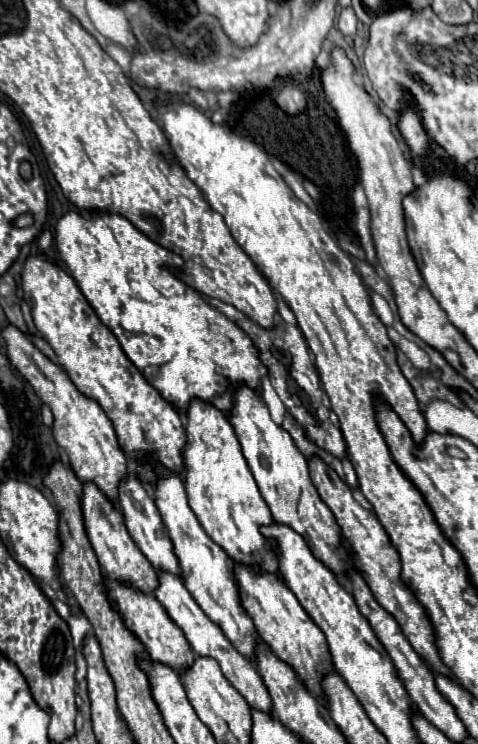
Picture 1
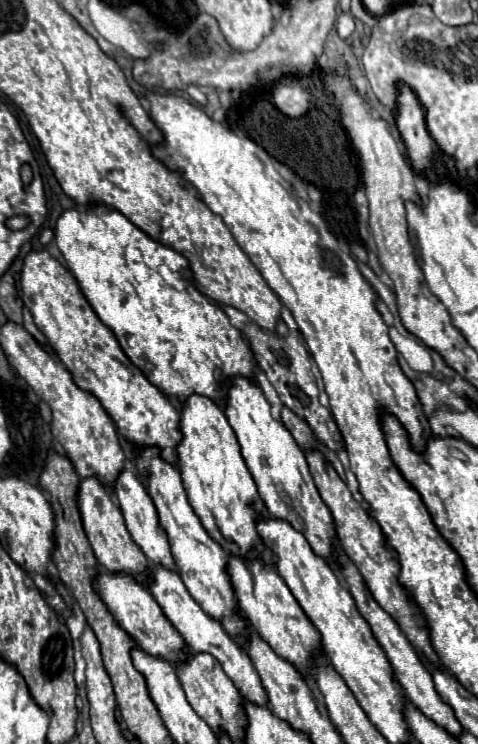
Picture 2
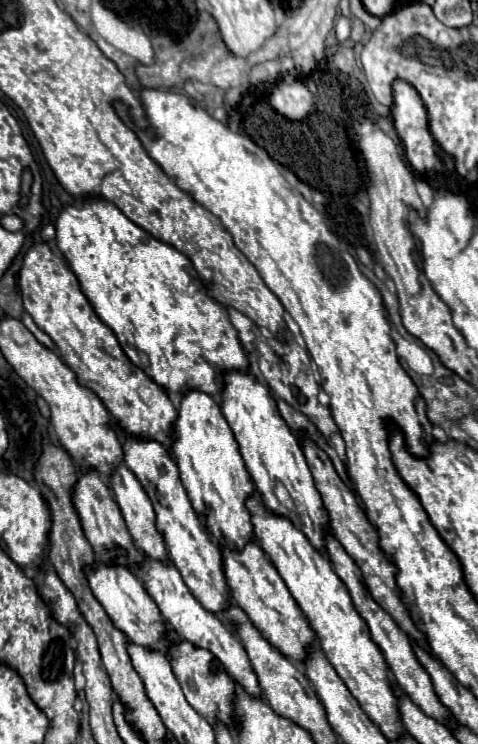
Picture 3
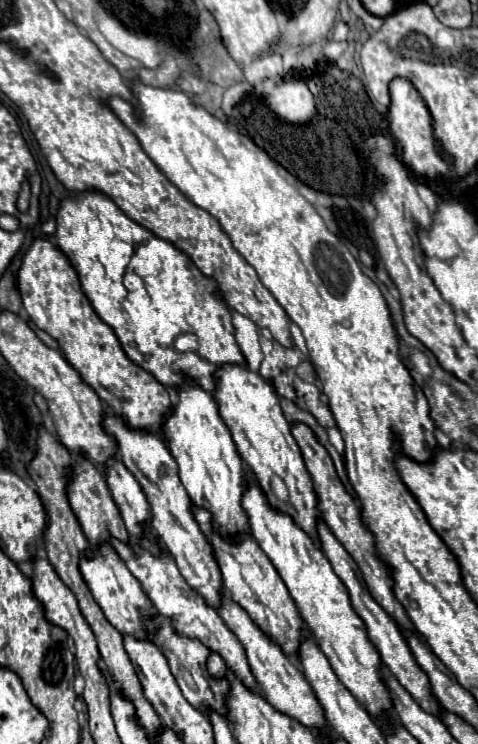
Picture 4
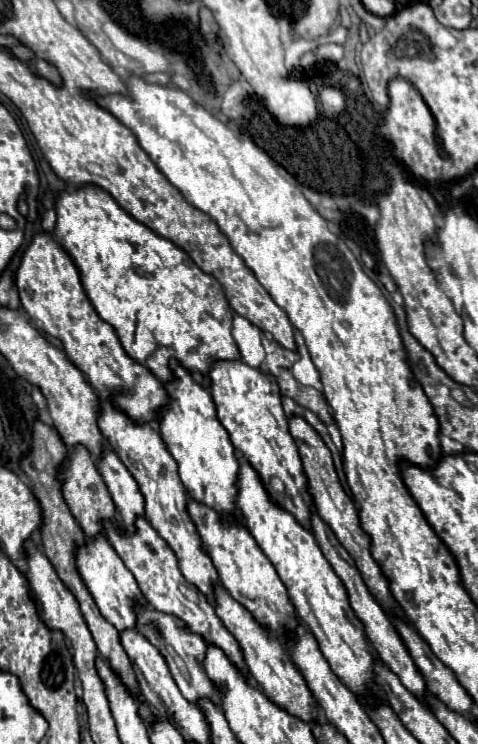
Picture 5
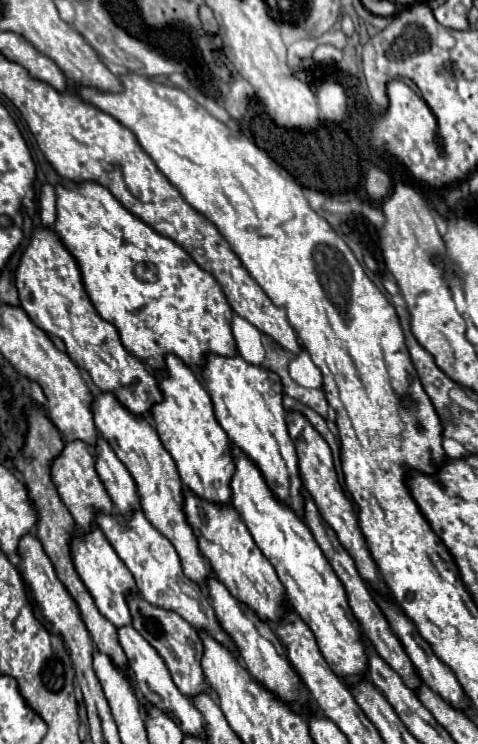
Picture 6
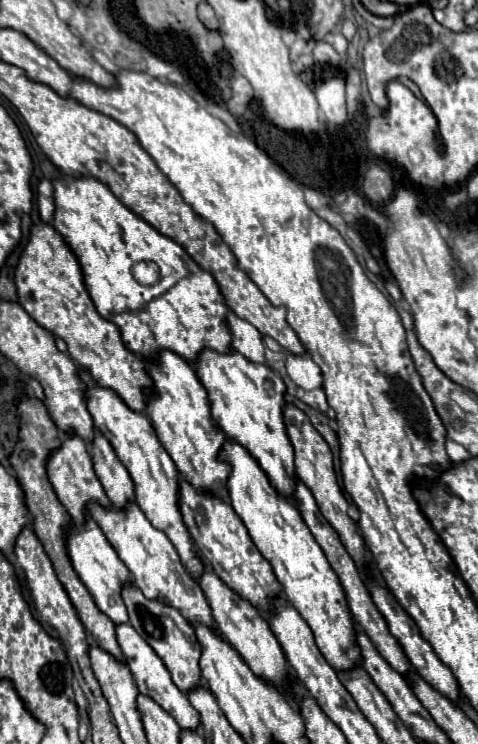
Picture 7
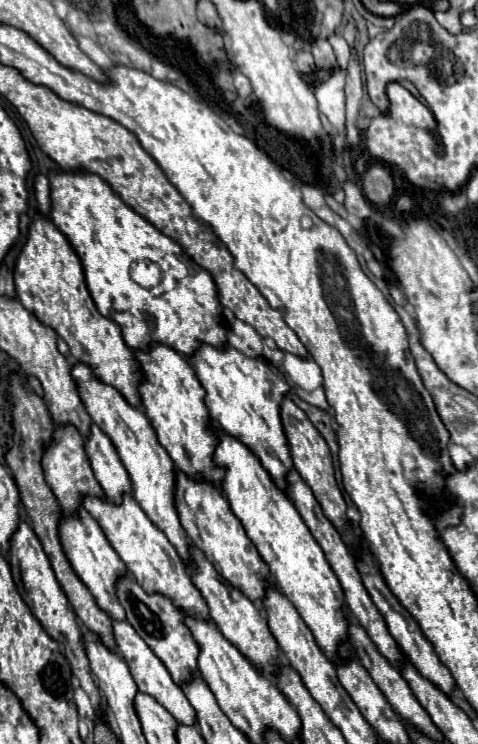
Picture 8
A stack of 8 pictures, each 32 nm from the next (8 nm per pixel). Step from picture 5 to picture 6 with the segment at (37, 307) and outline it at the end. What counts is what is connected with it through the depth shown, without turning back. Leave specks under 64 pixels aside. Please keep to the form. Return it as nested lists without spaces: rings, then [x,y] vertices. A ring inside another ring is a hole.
[[[40,226],[34,230],[32,240],[16,268],[16,288],[20,306],[26,310],[30,320],[50,336],[64,340],[68,356],[78,368],[90,374],[96,388],[102,392],[114,392],[120,404],[134,414],[146,414],[152,404],[160,402],[162,394],[156,378],[136,356],[126,352],[116,326],[100,318],[84,290],[82,274],[74,256],[52,228]]]

